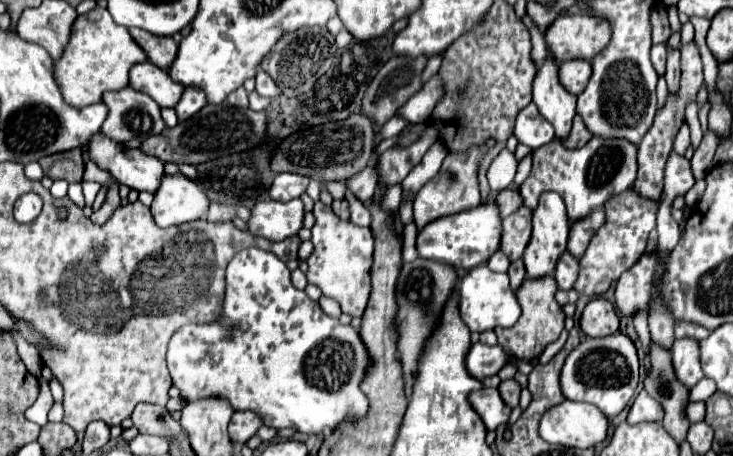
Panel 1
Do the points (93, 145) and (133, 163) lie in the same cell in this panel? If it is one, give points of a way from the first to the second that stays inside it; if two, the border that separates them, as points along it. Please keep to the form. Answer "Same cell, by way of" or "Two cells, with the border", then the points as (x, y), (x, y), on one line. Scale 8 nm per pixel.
Same cell, by way of (117, 164)

